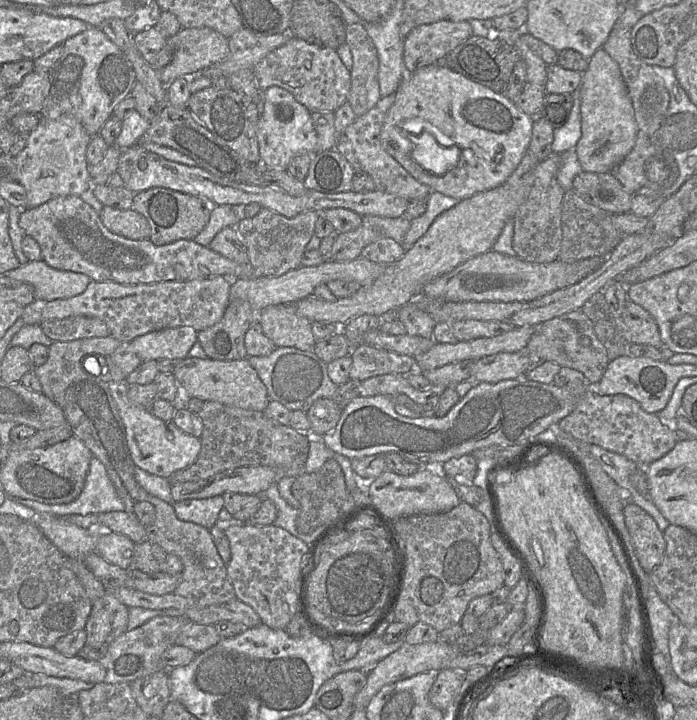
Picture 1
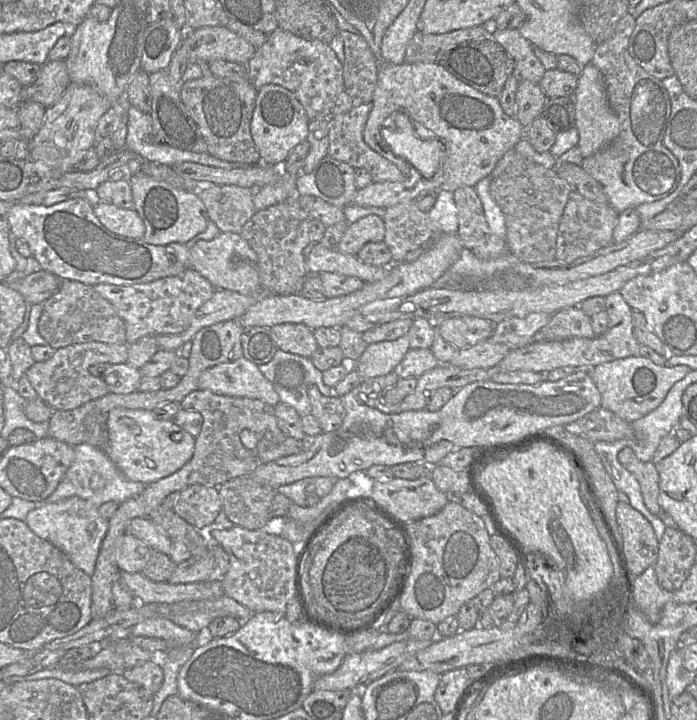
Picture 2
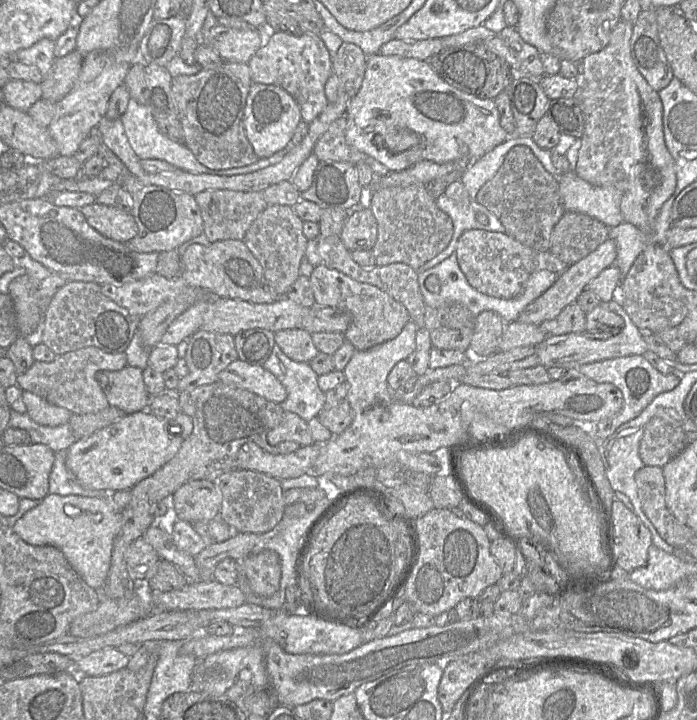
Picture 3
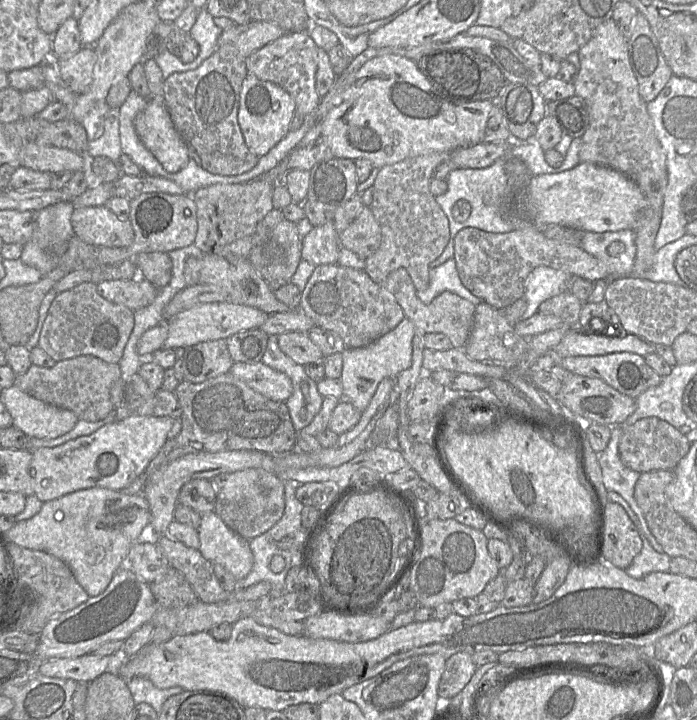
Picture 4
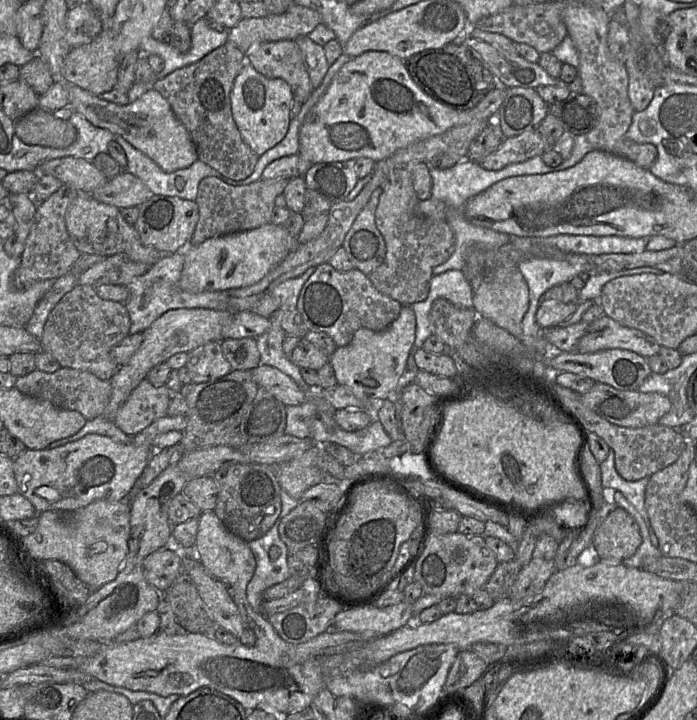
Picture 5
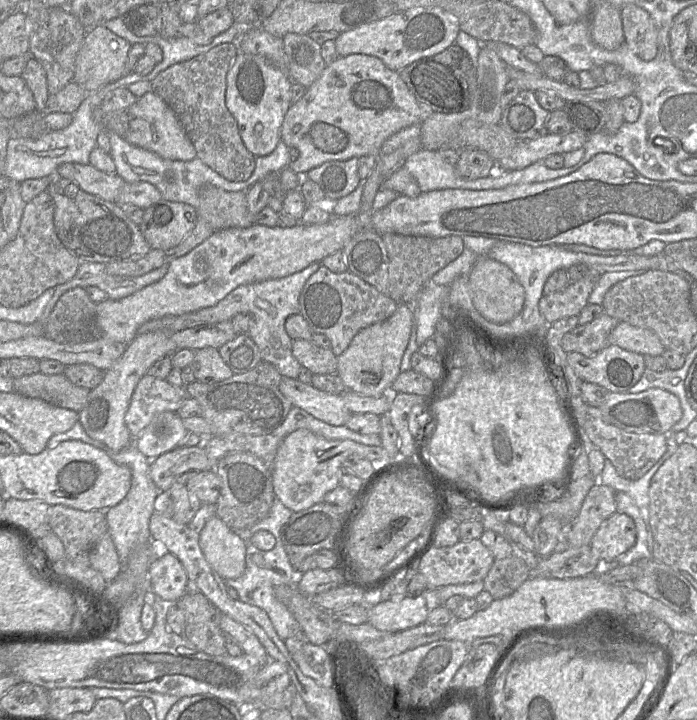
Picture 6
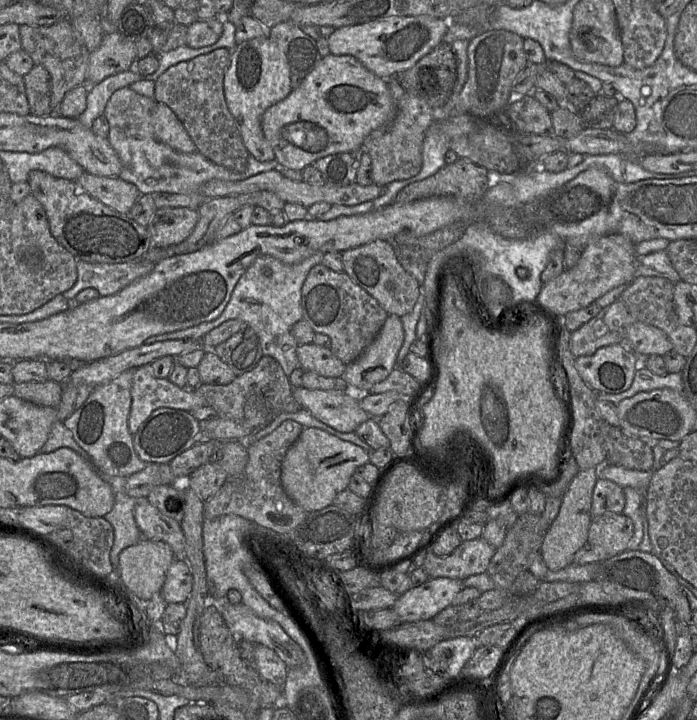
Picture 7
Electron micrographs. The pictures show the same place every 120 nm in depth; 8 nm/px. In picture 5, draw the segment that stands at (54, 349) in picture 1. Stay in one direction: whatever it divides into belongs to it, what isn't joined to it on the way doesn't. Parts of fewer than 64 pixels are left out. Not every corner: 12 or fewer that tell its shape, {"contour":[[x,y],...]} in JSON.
{"contour":[[60,367],[17,377],[21,393],[81,413],[103,415],[109,380]]}

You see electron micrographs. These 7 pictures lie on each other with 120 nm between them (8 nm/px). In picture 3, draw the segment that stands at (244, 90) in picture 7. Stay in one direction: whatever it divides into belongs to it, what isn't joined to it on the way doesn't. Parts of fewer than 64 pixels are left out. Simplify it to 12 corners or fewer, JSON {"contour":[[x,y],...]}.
{"contour":[[252,83],[244,128],[259,159],[284,149],[300,107],[278,86]]}

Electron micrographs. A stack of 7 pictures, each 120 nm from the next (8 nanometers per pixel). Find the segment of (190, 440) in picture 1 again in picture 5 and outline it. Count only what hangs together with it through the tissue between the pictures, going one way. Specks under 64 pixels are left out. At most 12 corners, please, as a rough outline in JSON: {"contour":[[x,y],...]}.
{"contour":[[155,420],[129,443],[89,434],[13,459],[18,493],[39,512],[128,495],[154,439]]}

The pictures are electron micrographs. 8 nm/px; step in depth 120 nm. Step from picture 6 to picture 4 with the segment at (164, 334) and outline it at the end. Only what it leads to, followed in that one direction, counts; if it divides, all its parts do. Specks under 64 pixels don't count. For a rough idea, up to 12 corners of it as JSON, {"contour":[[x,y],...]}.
{"contour":[[230,301],[166,320],[162,348],[186,348],[259,329],[269,314]]}

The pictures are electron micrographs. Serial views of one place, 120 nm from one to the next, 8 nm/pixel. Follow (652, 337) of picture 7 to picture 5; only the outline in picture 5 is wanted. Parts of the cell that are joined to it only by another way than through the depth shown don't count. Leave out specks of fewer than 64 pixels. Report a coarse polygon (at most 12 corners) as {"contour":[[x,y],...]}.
{"contour":[[607,315],[588,323],[575,351],[626,349],[647,358],[660,347]]}

